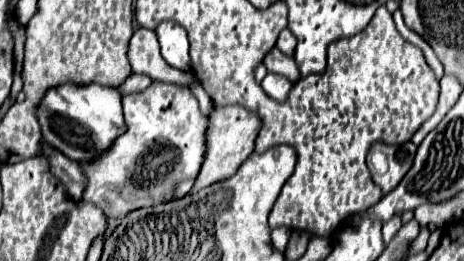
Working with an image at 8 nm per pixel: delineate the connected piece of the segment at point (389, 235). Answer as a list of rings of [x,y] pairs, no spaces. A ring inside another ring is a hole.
[[[400,216],[390,218],[390,220],[384,224],[382,234],[384,234],[384,242],[386,242],[386,244],[388,244],[388,242],[394,238],[394,234],[400,230],[400,226],[402,226],[402,218],[400,218]]]

